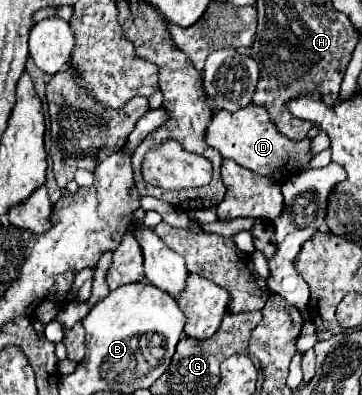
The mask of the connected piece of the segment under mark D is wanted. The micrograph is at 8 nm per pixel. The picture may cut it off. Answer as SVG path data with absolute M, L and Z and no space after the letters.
M248 103L246 109L240 109L236 113L220 111L218 115L214 115L212 123L208 125L206 143L218 149L224 159L234 159L238 165L250 169L252 173L264 175L280 185L290 181L314 157L310 151L312 141L308 137L302 141L292 141L284 137L270 121L268 111L256 103Z

